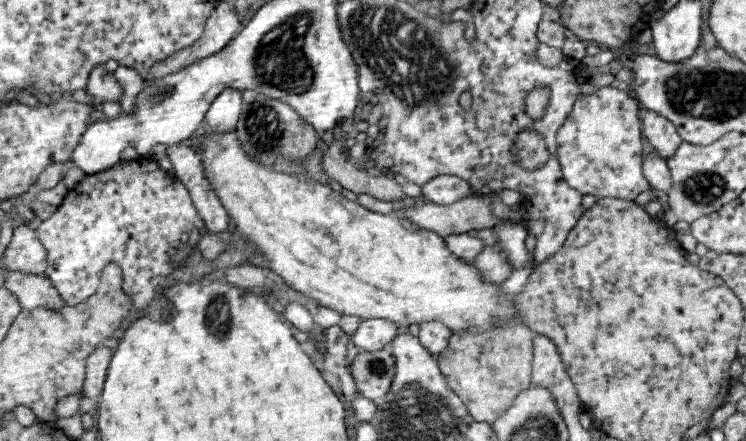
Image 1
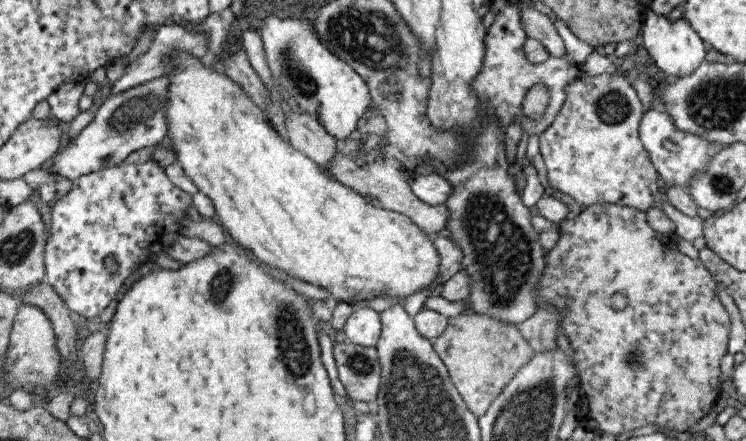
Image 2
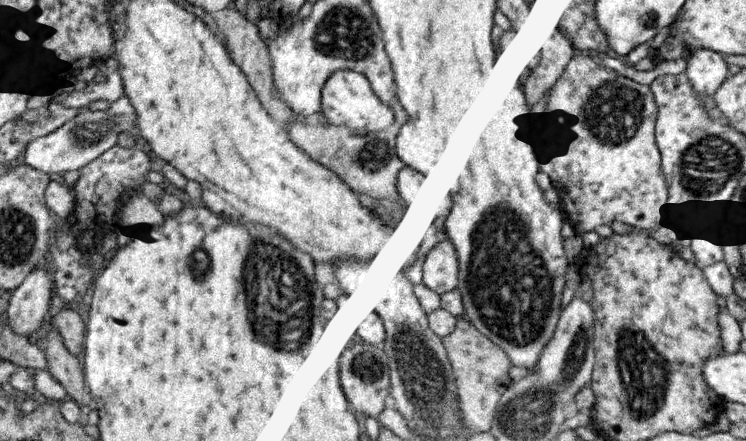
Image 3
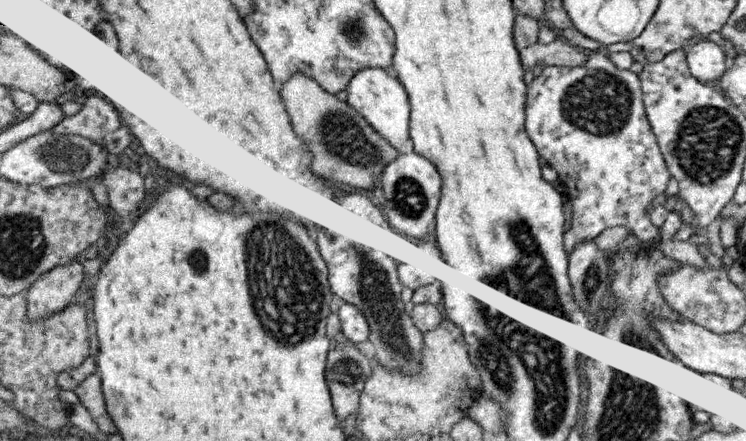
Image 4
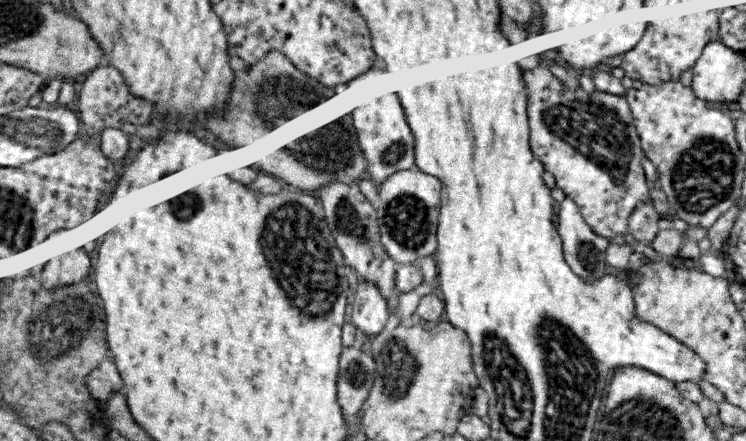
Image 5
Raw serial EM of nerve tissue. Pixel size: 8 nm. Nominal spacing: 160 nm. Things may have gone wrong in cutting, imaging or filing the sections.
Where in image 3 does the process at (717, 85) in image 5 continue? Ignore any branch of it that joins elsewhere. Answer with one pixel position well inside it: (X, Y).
(705, 70)

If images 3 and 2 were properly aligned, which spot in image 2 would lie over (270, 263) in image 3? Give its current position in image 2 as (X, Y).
(281, 270)

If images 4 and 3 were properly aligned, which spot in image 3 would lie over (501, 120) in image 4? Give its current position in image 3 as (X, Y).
(509, 131)

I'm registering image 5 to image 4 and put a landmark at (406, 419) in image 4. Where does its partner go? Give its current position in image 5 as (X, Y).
(416, 422)

